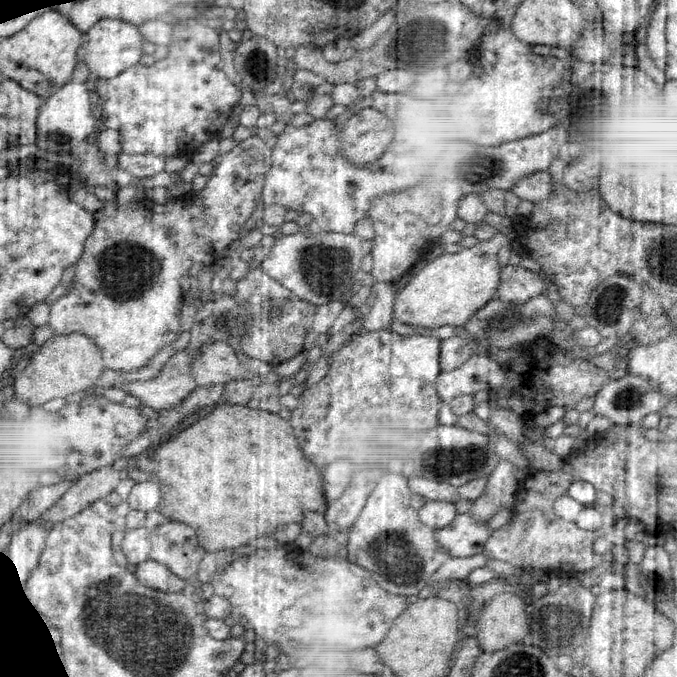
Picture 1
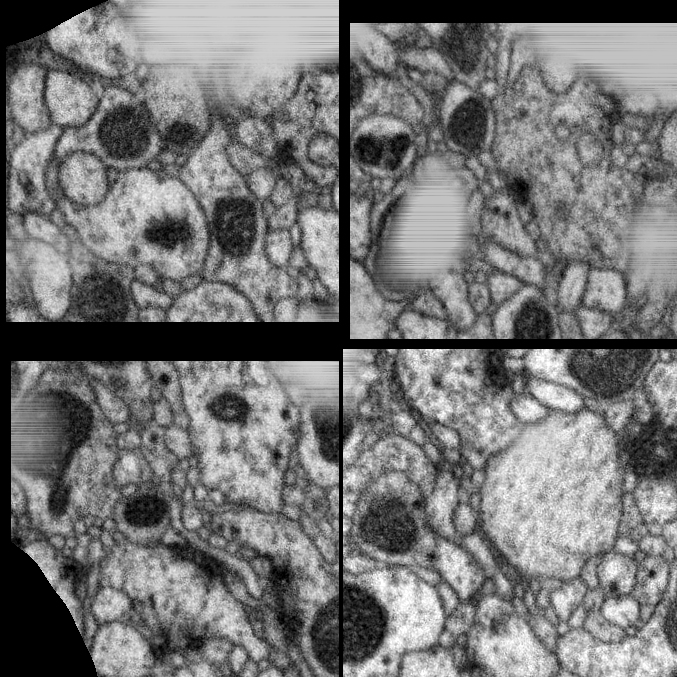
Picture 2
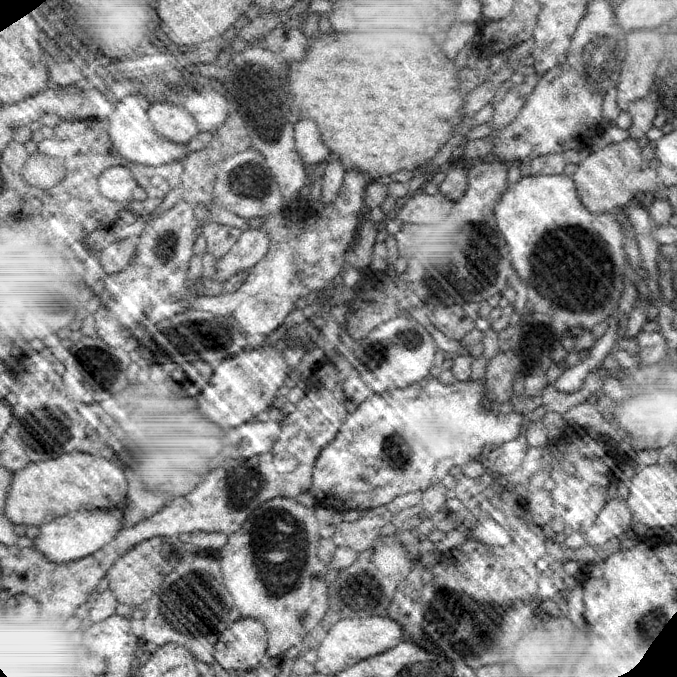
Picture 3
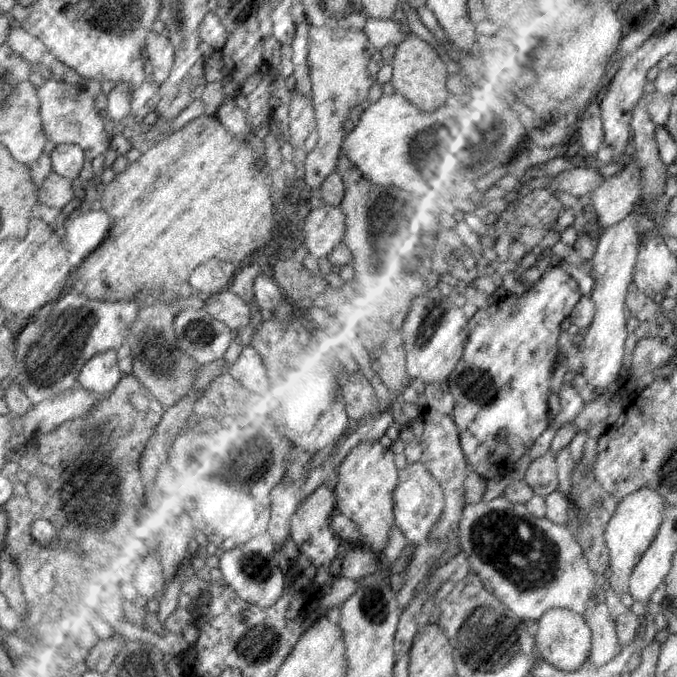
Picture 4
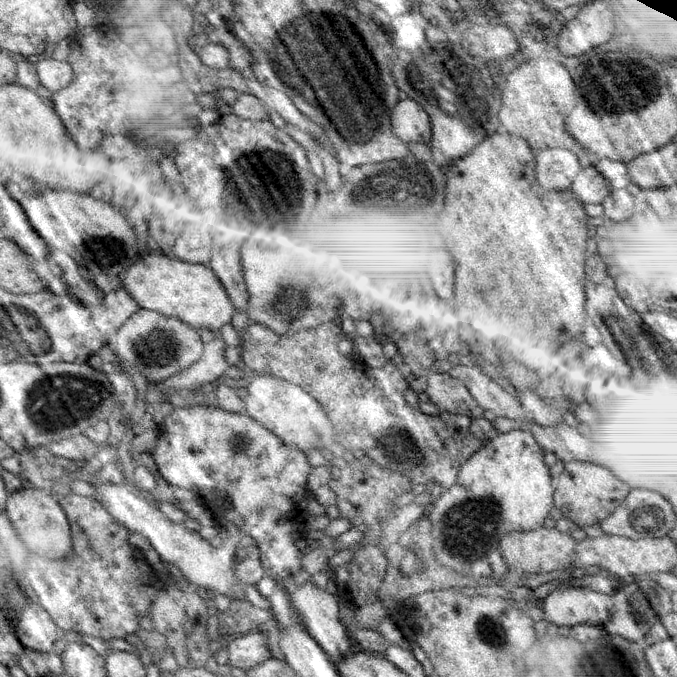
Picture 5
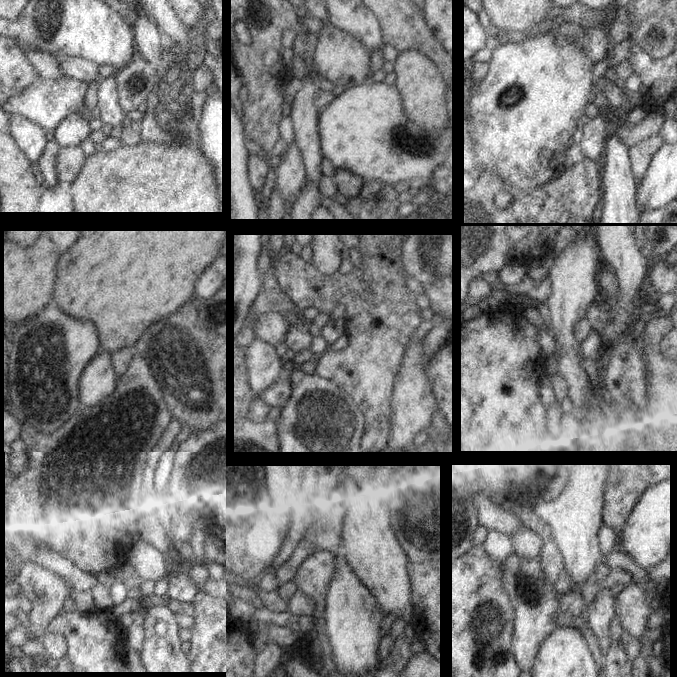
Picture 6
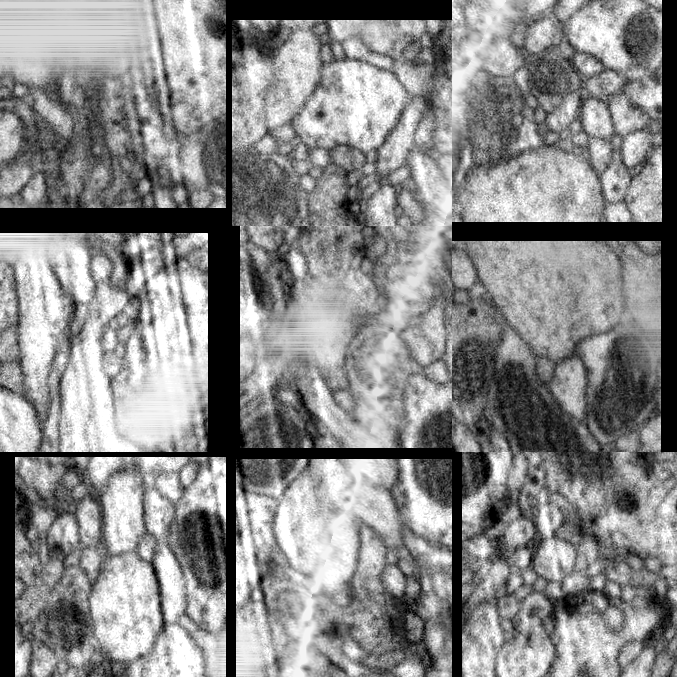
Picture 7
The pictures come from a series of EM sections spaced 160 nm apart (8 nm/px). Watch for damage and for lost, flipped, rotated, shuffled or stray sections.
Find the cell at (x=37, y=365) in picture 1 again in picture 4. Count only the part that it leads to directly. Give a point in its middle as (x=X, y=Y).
(x=419, y=73)

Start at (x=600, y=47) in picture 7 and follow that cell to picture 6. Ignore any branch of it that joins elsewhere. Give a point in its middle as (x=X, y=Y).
(x=62, y=22)

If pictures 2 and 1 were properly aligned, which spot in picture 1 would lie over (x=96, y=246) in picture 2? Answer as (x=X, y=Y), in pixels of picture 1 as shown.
(x=480, y=26)

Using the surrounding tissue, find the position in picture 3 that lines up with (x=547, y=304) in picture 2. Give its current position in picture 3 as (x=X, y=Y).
(x=209, y=170)

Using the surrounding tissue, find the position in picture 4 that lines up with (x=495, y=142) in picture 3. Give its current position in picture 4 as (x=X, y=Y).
(x=322, y=127)

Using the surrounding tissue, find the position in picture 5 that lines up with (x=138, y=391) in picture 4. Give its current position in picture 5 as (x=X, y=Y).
(x=381, y=148)

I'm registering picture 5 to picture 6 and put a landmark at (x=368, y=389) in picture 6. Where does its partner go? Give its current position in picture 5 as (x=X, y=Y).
(x=300, y=360)

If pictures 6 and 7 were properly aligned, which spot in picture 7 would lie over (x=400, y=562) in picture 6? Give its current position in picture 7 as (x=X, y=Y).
(x=292, y=502)

